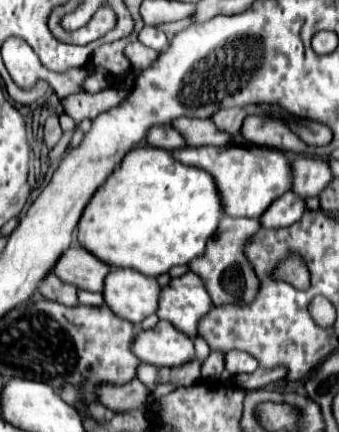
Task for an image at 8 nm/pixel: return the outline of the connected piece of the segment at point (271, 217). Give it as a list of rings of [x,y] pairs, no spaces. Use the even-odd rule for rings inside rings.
[[[288,191],[280,199],[276,199],[276,203],[272,203],[272,207],[268,207],[268,211],[264,211],[264,217],[260,217],[260,223],[266,229],[288,227],[288,225],[296,223],[304,215],[304,211],[306,211],[304,199],[294,195],[292,191]]]

